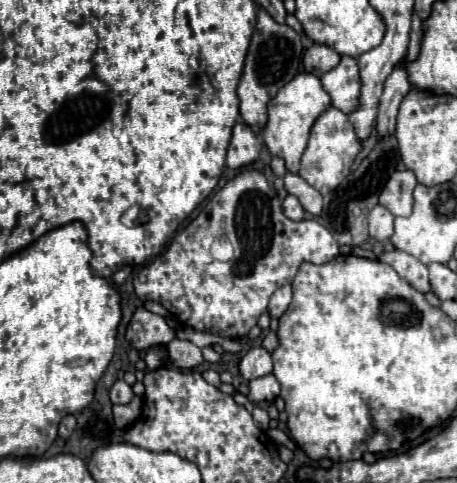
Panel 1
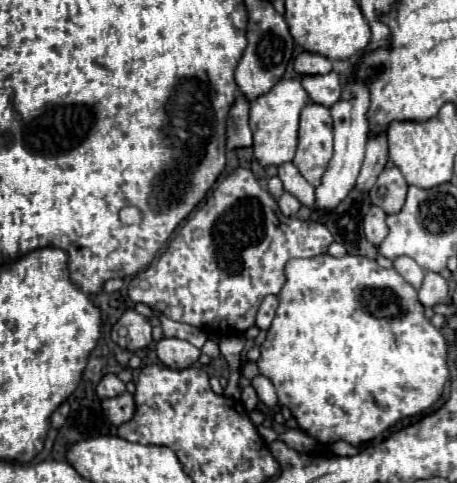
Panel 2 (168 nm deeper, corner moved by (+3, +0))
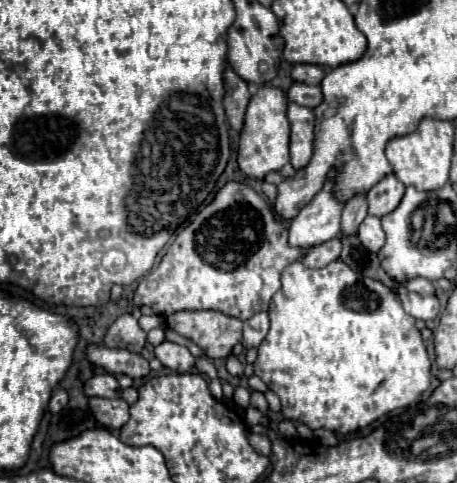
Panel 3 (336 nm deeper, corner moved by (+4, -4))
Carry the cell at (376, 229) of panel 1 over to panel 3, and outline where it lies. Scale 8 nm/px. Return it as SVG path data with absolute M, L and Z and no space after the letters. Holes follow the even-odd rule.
M368 214L364 218L364 222L360 224L360 228L358 228L358 238L360 238L364 248L368 248L370 252L378 252L386 242L384 230L380 226L380 218Z

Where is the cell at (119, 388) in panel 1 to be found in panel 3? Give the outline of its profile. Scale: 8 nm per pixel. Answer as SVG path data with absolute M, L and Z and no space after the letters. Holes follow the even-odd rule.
M100 374L100 376L92 376L86 384L84 384L84 392L88 398L92 396L100 396L100 398L120 398L122 388L116 380L114 374Z

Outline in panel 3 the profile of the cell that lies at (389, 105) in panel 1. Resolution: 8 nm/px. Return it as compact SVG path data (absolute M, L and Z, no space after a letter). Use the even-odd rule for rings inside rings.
M366 192L364 194L356 194L352 196L342 212L342 234L354 234L360 226L360 222L366 218L368 214L368 200L366 200Z

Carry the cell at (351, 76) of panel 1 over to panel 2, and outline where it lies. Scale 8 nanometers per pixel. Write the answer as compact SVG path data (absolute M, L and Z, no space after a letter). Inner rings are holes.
M335 72L323 74L323 76L303 76L301 86L309 94L309 100L321 106L331 108L341 98L341 78Z

